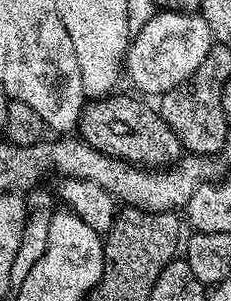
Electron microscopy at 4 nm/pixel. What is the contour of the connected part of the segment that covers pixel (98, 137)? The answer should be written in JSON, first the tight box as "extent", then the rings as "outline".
{"extent":[79,94,183,170],"outline":[[[110,94],[93,98],[81,109],[79,125],[80,139],[95,150],[116,160],[126,160],[128,164],[144,166],[150,170],[160,170],[176,165],[183,155],[179,138],[171,130],[160,111],[144,99],[133,96]]]}

